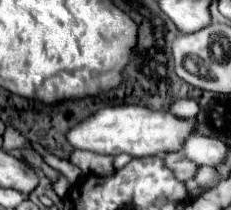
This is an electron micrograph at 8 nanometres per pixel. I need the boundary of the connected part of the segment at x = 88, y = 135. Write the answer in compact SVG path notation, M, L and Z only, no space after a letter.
M106 105L96 113L76 123L66 131L66 141L80 151L92 151L100 155L128 153L132 157L150 157L166 151L180 151L182 141L192 133L194 125L174 117L172 113L152 111L142 105Z

